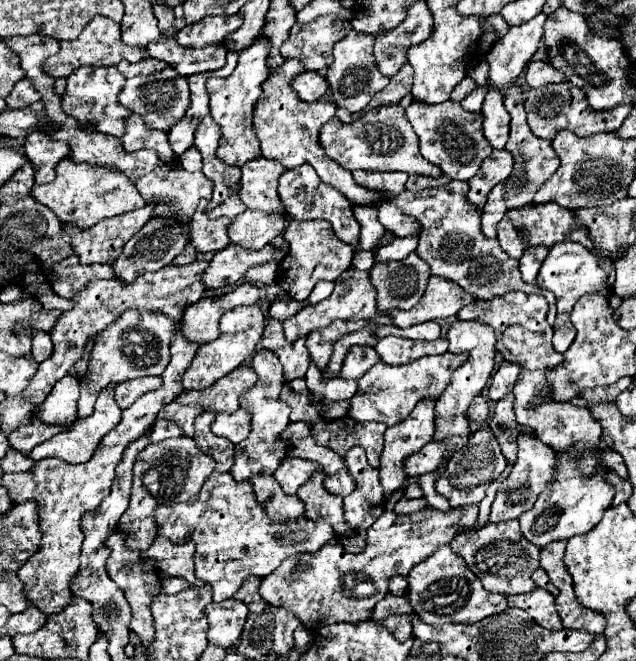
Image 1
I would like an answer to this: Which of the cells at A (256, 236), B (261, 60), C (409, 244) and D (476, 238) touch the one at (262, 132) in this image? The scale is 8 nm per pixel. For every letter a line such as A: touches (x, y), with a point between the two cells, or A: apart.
A: apart
B: touches (252, 115)
C: touches (407, 235)
D: touches (408, 214)

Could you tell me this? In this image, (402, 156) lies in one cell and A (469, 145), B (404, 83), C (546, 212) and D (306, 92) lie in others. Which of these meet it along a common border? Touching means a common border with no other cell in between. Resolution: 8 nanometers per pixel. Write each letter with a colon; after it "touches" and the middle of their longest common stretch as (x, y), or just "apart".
A: touches (418, 144)
B: touches (385, 104)
C: apart
D: apart

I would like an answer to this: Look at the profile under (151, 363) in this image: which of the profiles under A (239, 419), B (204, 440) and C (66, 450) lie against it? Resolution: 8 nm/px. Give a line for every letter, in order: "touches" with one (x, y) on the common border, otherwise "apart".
A: apart
B: apart
C: touches (95, 402)

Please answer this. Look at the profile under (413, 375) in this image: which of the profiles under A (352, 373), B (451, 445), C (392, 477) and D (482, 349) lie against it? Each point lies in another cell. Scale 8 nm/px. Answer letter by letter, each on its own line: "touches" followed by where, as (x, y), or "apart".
A: touches (368, 369)
B: apart
C: touches (411, 410)
D: touches (455, 369)

